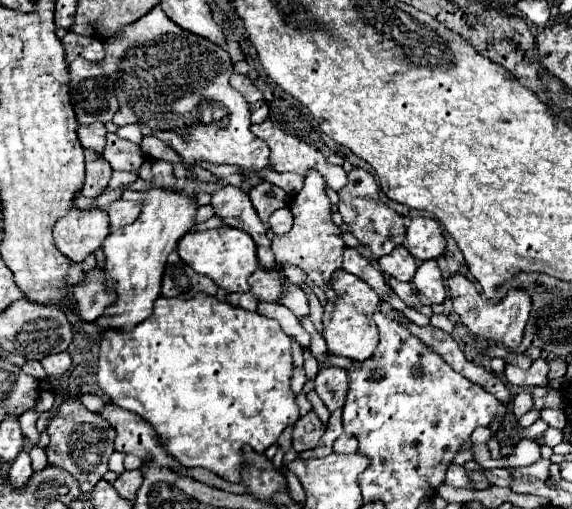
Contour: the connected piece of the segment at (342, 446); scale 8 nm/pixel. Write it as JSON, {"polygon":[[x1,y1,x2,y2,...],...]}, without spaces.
{"polygon":[[346,432,340,434,334,442,334,452,338,452,338,454,352,454,356,450,358,450,358,440]]}

